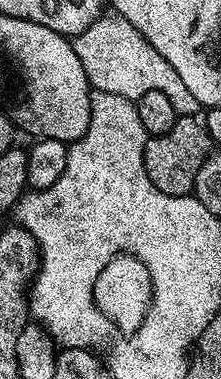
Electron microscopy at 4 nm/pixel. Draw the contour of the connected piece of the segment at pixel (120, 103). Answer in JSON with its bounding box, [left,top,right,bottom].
[16,92,204,351]

